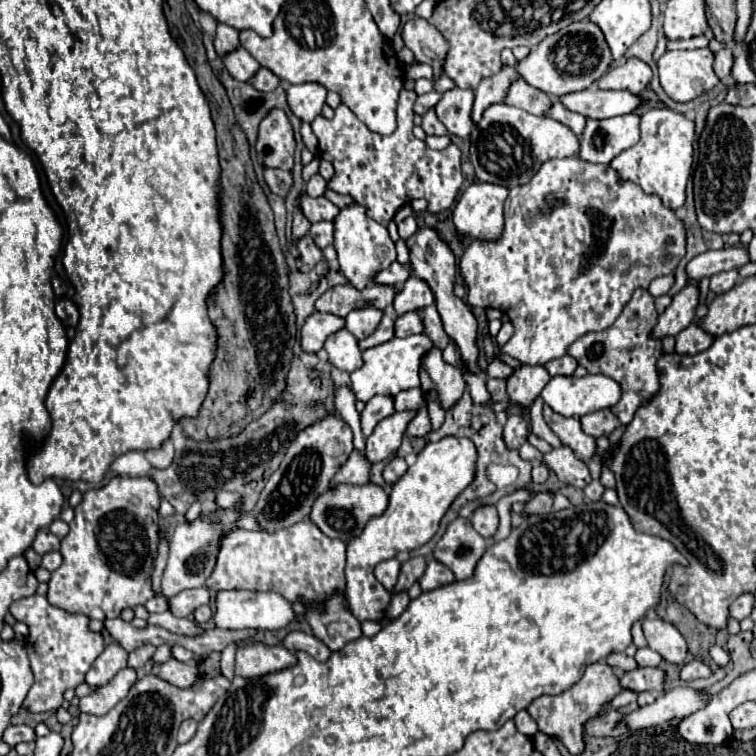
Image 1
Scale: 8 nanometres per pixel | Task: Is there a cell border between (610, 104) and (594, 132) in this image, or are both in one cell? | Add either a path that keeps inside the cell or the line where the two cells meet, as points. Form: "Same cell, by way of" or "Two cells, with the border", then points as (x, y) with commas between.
Two cells, with the border (586, 118), (593, 118), (598, 120), (610, 119), (611, 117), (618, 117), (619, 115), (626, 115), (629, 113), (639, 112)

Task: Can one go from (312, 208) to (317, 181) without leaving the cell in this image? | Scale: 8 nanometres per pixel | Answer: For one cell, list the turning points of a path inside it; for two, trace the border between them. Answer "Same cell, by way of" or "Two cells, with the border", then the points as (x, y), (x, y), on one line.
Two cells, with the border (304, 190), (307, 192), (307, 195), (309, 195), (309, 197), (317, 198), (324, 196)

